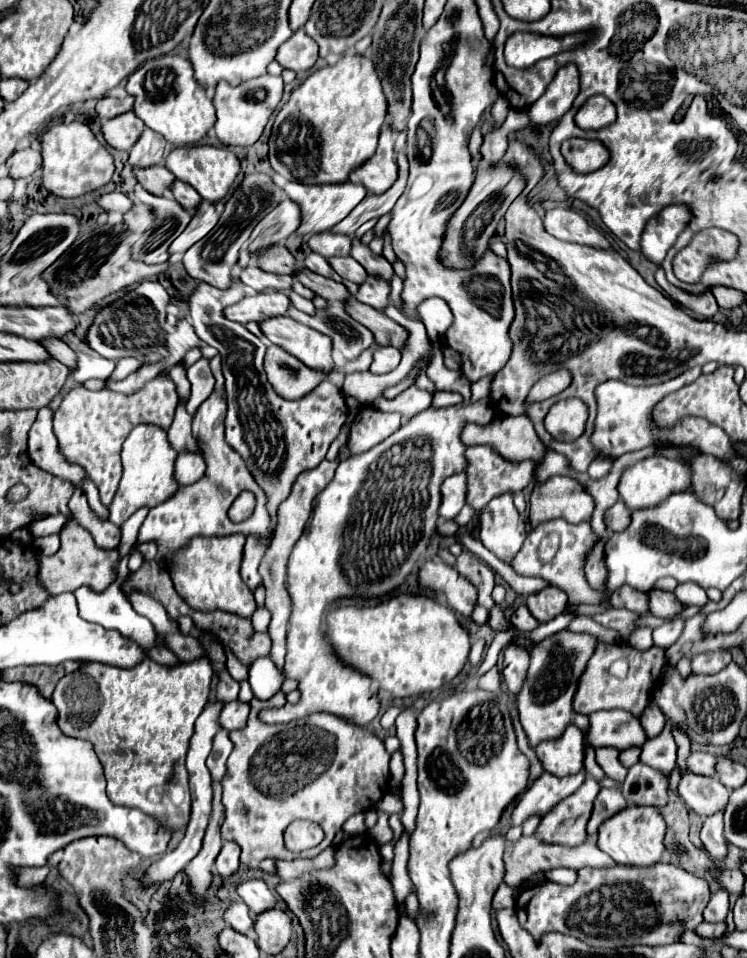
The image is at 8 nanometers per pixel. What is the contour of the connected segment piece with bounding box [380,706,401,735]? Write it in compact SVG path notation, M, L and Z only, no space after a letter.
M392 706L381 717L380 722L383 729L386 731L387 735L389 732L389 729L394 726L396 717L399 715L400 712L401 712L401 709Z

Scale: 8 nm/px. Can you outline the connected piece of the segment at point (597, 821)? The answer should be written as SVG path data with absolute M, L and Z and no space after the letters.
M601 789L601 793L595 799L591 819L587 823L587 841L595 841L599 825L609 817L613 817L613 813L619 813L619 809L625 809L625 807L627 807L627 801L623 801L621 789Z

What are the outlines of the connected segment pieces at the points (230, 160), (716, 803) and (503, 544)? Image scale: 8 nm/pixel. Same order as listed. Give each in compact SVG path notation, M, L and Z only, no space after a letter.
M191 145L191 147L175 147L165 159L165 167L179 181L195 187L205 201L215 203L215 201L221 201L227 195L229 187L233 185L239 173L239 159L229 149L219 149L211 145Z
M695 773L683 775L679 783L679 795L697 815L709 817L725 809L729 799L729 789L721 785L717 777L703 777Z
M511 493L489 501L487 509L479 515L479 529L481 543L505 563L515 557L527 537L525 519L517 513Z

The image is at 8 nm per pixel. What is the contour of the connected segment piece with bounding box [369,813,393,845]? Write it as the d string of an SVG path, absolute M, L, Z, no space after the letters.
M381 813L377 825L375 825L373 829L369 829L369 833L371 833L371 837L373 837L379 845L393 841L393 831L391 831L391 827L389 827L389 823L387 823L387 815Z

